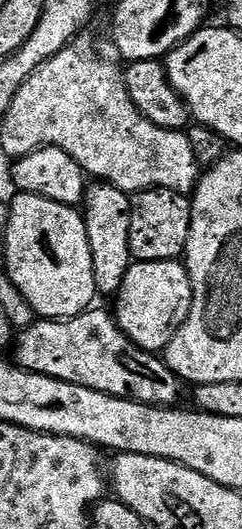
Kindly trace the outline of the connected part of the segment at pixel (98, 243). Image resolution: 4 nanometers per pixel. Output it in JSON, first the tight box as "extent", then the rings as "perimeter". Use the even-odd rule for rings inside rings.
{"extent":[81,182,133,297],"perimeter":[[[95,182],[88,187],[81,205],[85,230],[89,234],[89,250],[93,250],[93,282],[100,297],[114,297],[125,282],[125,274],[131,269],[133,257],[129,246],[131,225],[131,196],[117,190],[117,186]]]}

